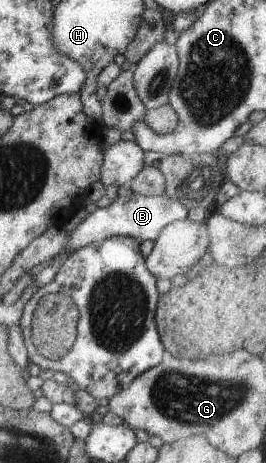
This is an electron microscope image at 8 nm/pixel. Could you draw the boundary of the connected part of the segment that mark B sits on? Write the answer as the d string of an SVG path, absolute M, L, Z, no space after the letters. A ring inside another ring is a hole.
M131 194L125 199L117 197L110 205L103 209L96 208L89 213L73 231L68 233L64 249L68 255L74 250L84 247L93 241L103 240L114 236L132 238L138 244L145 240L155 242L163 227L176 220L185 220L188 209L176 200L168 199L164 194L159 196L141 196Z

